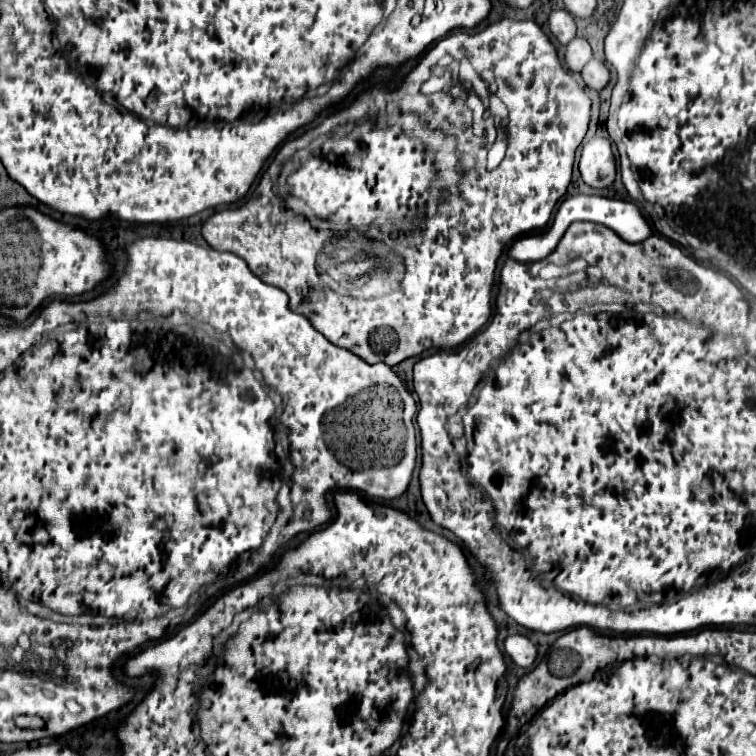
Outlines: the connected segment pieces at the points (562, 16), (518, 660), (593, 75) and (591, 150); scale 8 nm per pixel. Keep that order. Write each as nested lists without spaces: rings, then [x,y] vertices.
[[[564,9],[552,11],[550,17],[548,17],[548,25],[550,25],[552,35],[562,45],[566,45],[568,41],[572,41],[576,37],[576,23],[574,23],[572,15],[568,15],[568,11],[564,11]]]
[[[510,635],[504,639],[504,649],[510,659],[520,667],[530,667],[536,659],[536,647],[524,635]]]
[[[590,59],[588,65],[586,65],[584,71],[582,71],[582,79],[584,79],[584,83],[586,83],[588,87],[600,91],[600,89],[608,83],[608,79],[610,79],[610,71],[606,69],[606,65],[604,65],[602,61],[598,61],[598,59]]]
[[[594,137],[582,145],[580,153],[580,173],[586,185],[604,189],[616,179],[616,159],[612,153],[610,139]]]

